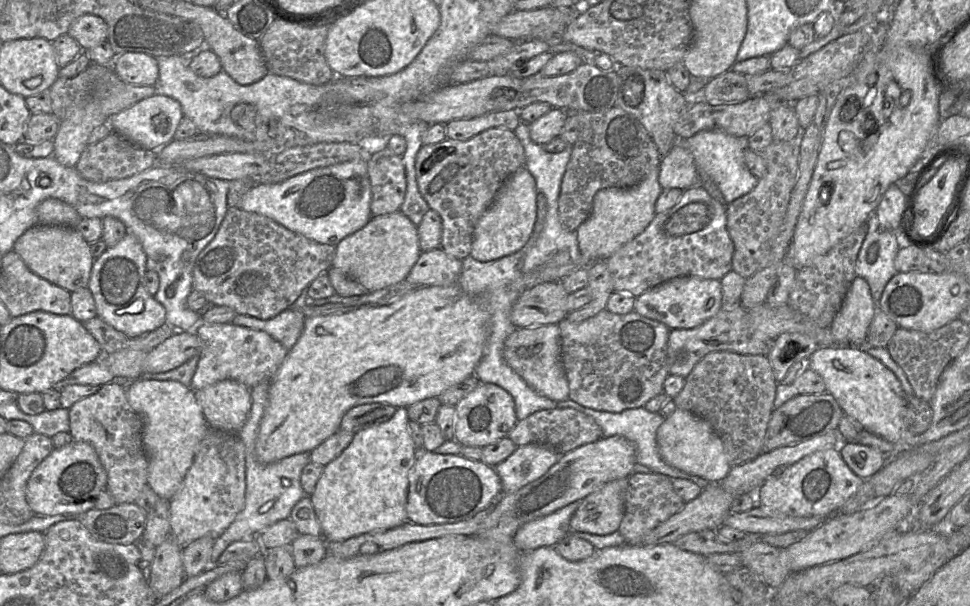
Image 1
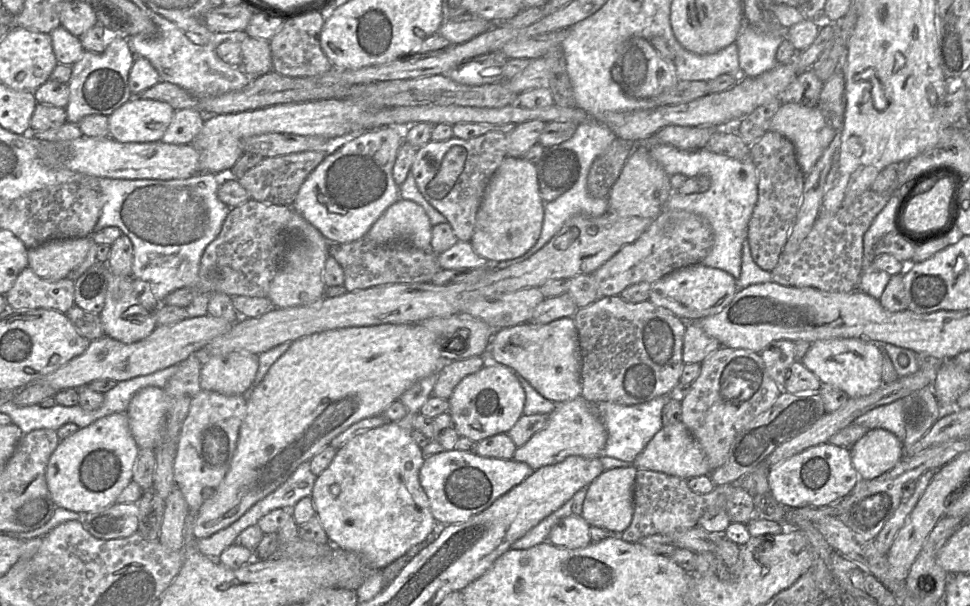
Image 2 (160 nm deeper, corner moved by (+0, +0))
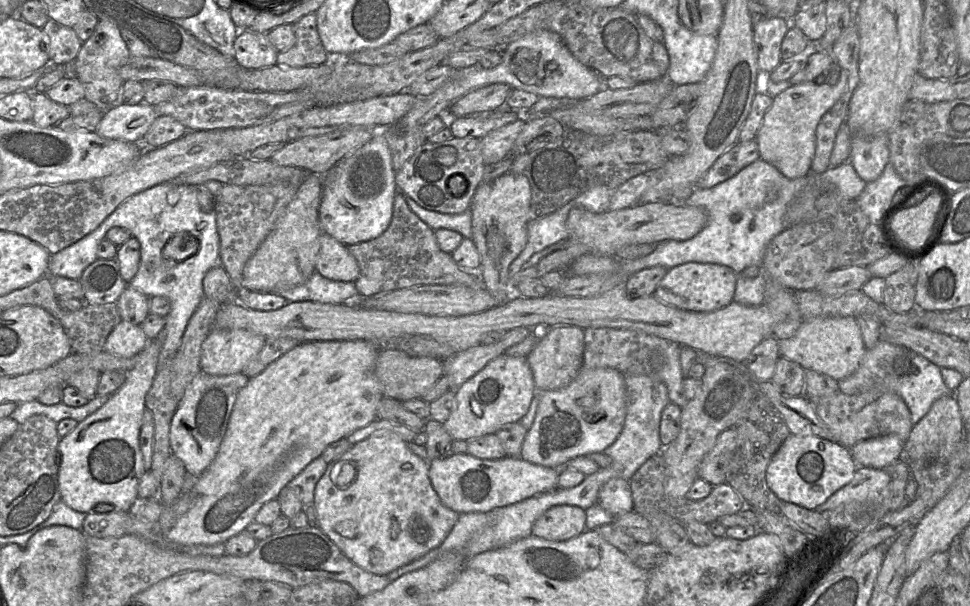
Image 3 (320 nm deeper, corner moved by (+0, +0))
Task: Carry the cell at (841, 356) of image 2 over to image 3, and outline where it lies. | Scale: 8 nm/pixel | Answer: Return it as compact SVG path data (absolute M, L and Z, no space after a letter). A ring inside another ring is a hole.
M816 317L804 320L795 336L779 340L781 357L798 363L805 370L814 370L836 381L857 371L866 347L855 317Z

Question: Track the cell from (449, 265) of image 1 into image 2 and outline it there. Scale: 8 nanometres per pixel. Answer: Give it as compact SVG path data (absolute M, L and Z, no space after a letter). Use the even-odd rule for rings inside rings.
M458 241L449 249L437 254L442 269L476 269L491 264L479 256L472 248L470 241Z

